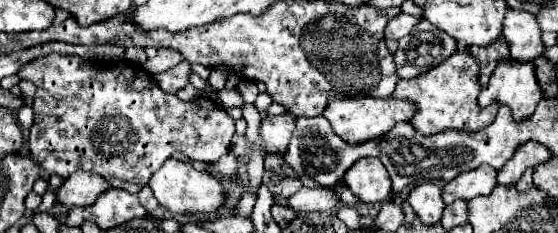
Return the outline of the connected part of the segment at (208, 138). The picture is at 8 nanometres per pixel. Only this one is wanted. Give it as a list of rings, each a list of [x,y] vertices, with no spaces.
[[[49,54],[35,62],[29,62],[17,74],[37,86],[35,92],[35,122],[29,130],[29,150],[31,156],[49,174],[59,174],[69,178],[77,170],[97,172],[113,188],[137,194],[151,178],[151,174],[167,160],[173,152],[185,154],[189,160],[201,160],[207,164],[217,162],[227,154],[231,136],[235,132],[235,120],[213,100],[197,98],[193,102],[183,102],[175,94],[167,94],[155,86],[151,74],[141,66],[121,60],[121,62],[87,62],[79,56]]]

